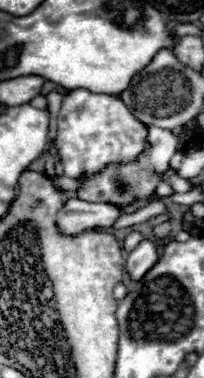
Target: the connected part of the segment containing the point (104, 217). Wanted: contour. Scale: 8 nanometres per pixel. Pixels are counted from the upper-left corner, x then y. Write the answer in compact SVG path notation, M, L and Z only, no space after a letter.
M72 197L60 211L56 225L64 235L78 235L86 229L112 229L120 215L122 209L112 203L88 203Z

